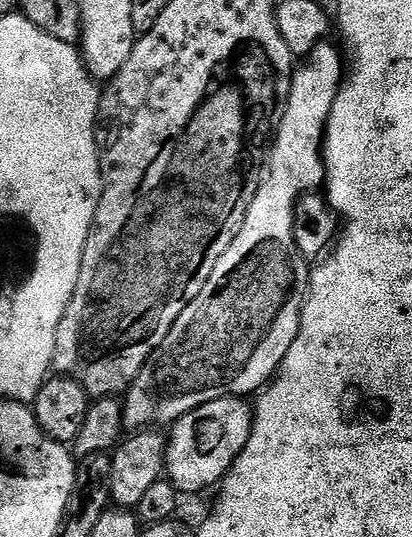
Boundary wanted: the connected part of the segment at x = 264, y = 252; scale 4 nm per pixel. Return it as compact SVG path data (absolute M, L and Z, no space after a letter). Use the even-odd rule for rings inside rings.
M320 43L313 46L311 52L302 58L303 66L300 69L298 66L292 72L287 106L278 118L277 128L261 170L259 186L253 195L253 203L249 203L249 211L245 215L245 223L241 223L241 231L237 231L237 239L233 239L233 243L229 243L229 251L225 251L225 255L221 255L221 259L217 259L217 267L213 267L213 275L209 275L209 283L205 283L205 287L201 287L201 295L197 295L197 299L193 299L193 303L189 303L189 307L185 307L185 311L181 311L181 315L177 315L177 323L173 323L169 335L165 335L165 343L161 343L161 347L157 347L157 351L148 359L147 365L141 367L137 379L127 388L126 394L122 398L124 430L147 431L152 427L163 427L159 425L170 427L185 415L189 415L189 411L193 411L205 403L213 403L213 399L221 399L222 397L250 398L250 393L257 392L259 388L262 390L278 374L285 355L289 355L289 347L293 347L293 339L297 339L299 334L303 302L309 292L309 262L307 258L301 255L301 251L297 251L297 243L293 239L293 211L303 194L314 193L324 184L323 132L327 130L329 111L333 111L333 99L337 99L339 84L342 83L345 76L344 54L338 48L335 50L333 46L327 44Z

